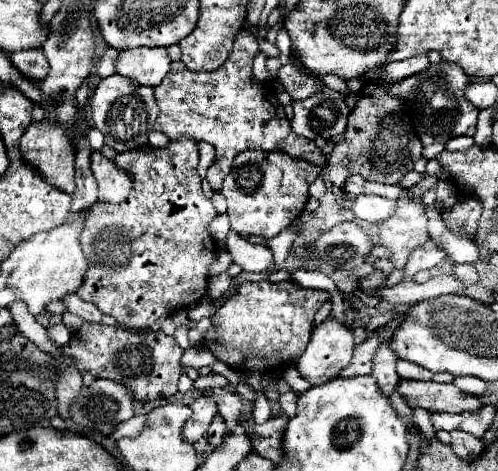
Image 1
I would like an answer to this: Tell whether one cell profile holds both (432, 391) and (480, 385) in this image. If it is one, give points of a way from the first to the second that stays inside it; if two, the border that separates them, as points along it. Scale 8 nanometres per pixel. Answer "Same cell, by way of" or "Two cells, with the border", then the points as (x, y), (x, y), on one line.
Two cells, with the border (453, 383), (454, 386), (457, 386), (457, 389), (461, 390), (461, 393), (481, 397)

